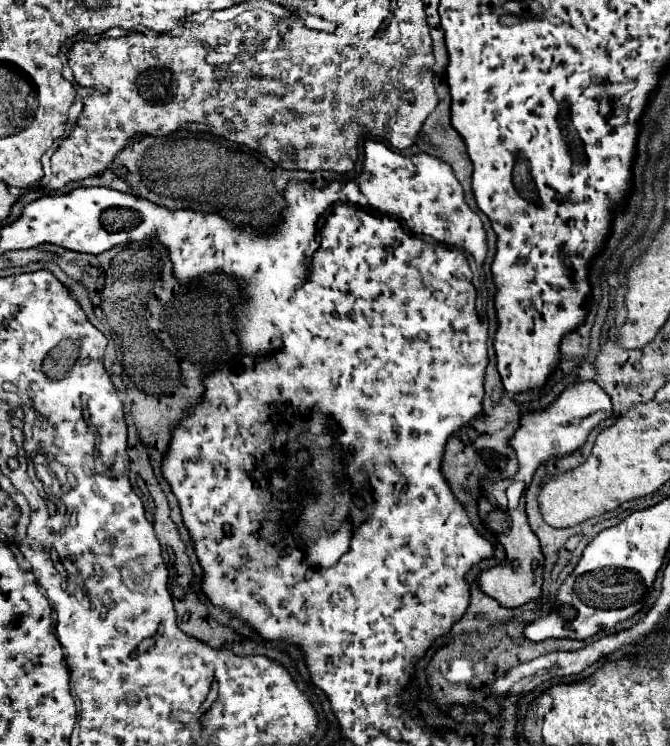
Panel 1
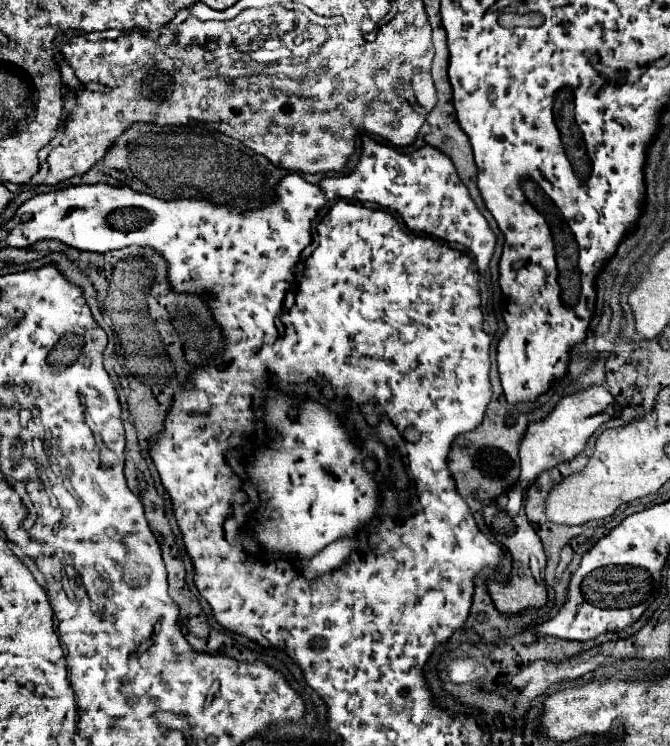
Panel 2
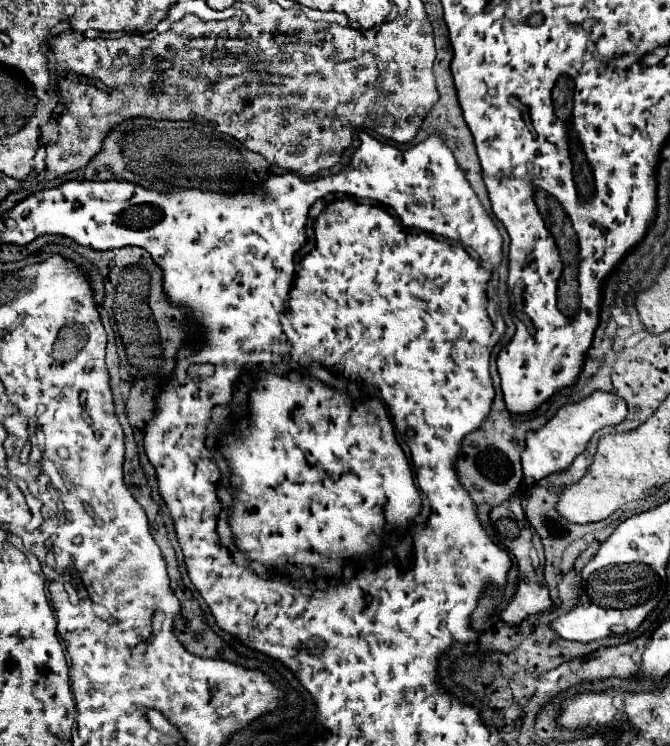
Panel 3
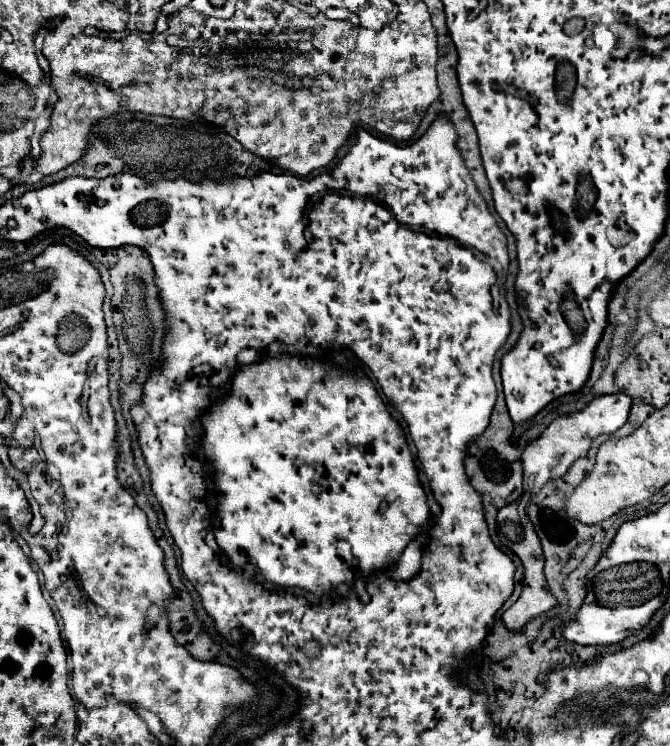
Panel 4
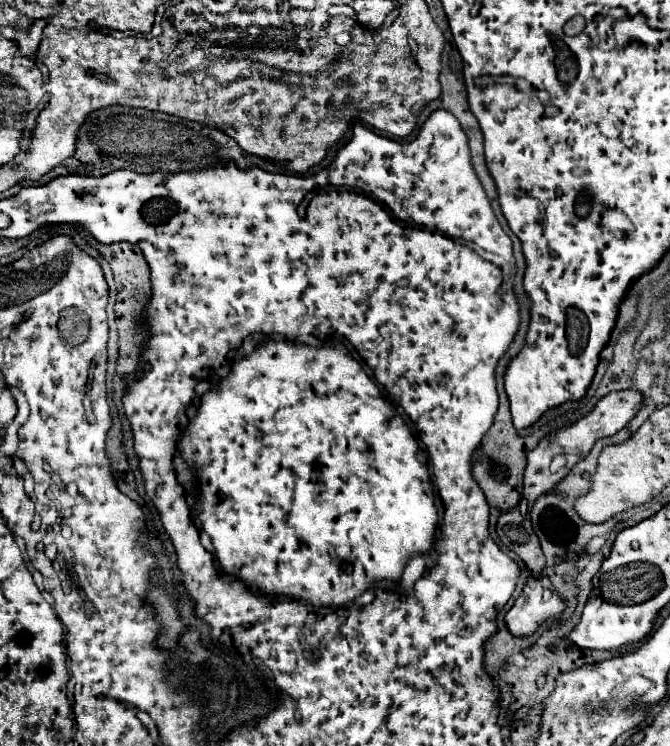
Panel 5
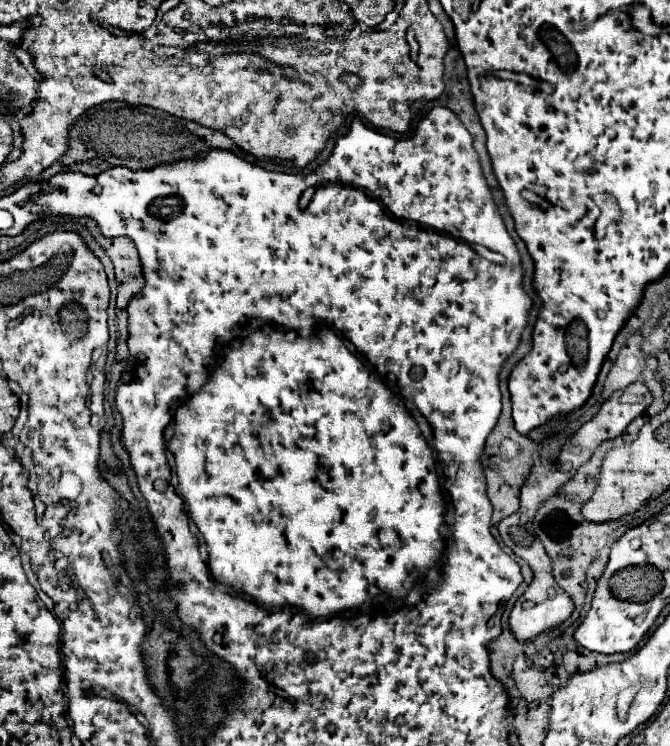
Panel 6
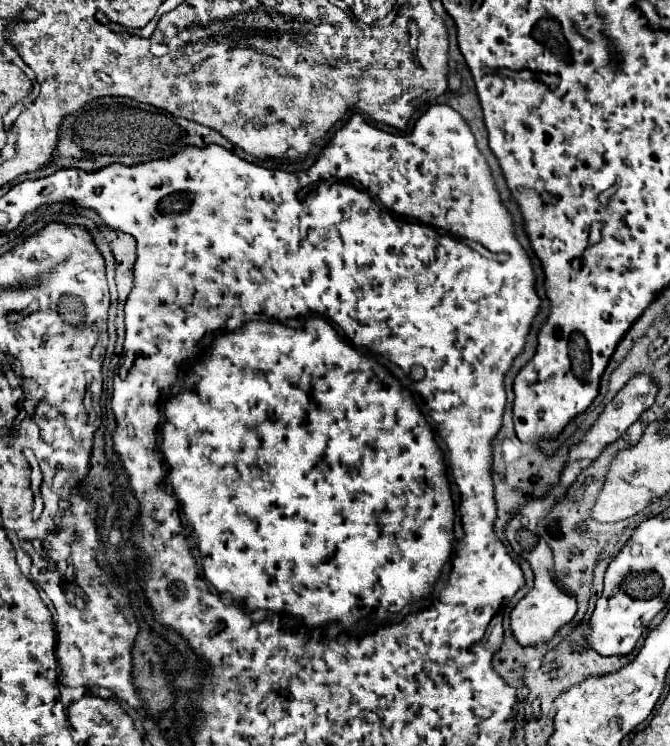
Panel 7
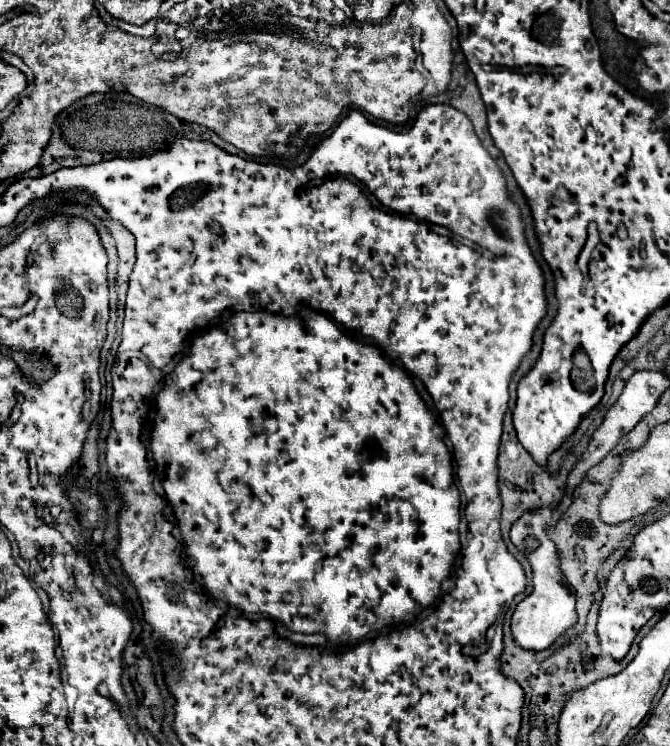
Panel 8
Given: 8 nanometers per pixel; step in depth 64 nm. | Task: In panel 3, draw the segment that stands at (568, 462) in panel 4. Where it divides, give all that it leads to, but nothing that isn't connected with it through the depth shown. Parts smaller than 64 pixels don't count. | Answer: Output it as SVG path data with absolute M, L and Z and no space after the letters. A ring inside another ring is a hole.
M594 392L586 400L578 404L562 406L552 420L548 420L540 430L528 432L526 448L522 452L522 468L526 482L540 482L544 476L562 472L572 464L572 460L586 450L586 444L594 436L594 432L620 424L628 414L628 406L616 394L608 392Z

